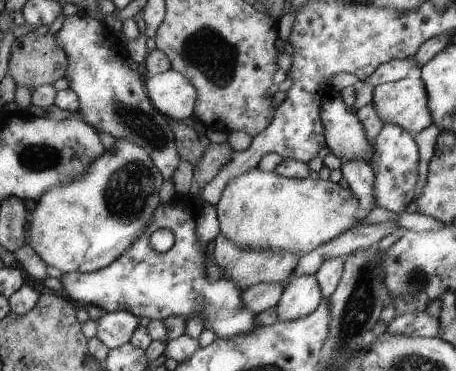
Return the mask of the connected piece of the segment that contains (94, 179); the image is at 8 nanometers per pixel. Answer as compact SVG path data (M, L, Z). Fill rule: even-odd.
M116 140L115 147L110 150L105 148L104 154L88 168L82 179L56 185L32 203L34 207L29 245L47 265L60 269L62 273L94 273L111 265L143 236L160 206L158 190L165 178L156 170L151 155L130 141Z

